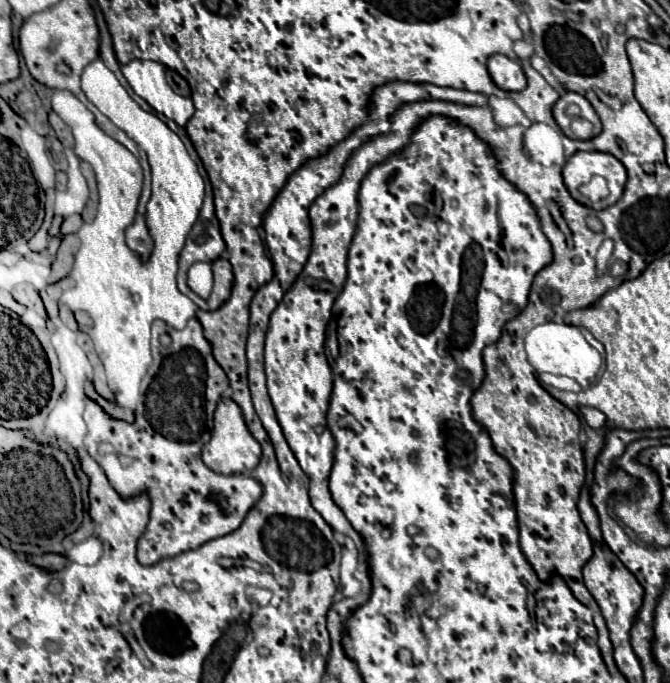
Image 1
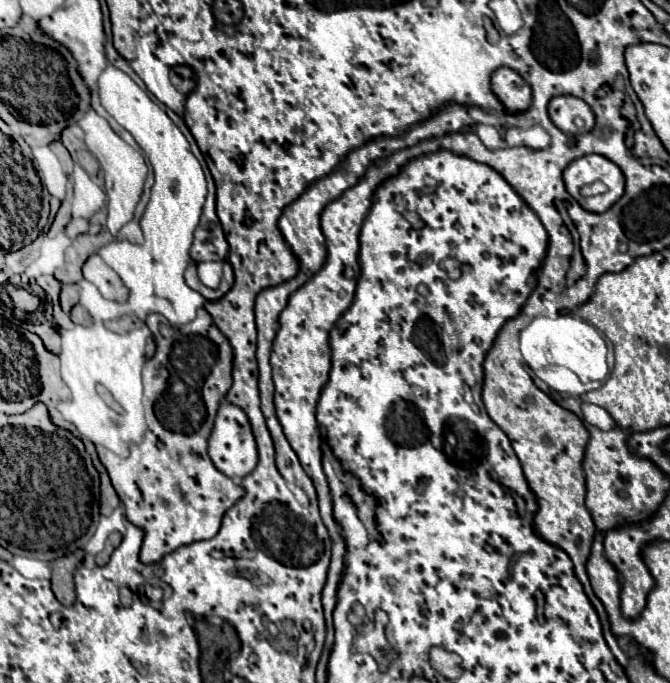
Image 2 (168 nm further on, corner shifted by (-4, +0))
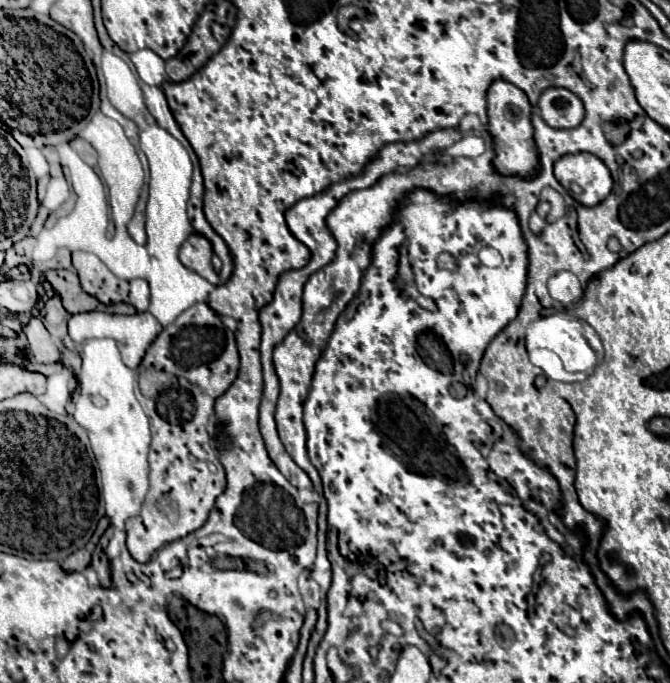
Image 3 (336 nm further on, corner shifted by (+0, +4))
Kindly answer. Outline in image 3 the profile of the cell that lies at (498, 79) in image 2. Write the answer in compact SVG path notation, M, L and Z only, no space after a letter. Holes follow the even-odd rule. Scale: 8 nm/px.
M495 81L489 87L487 93L487 129L495 143L495 157L493 167L501 175L515 175L523 179L533 179L539 171L539 151L533 141L533 125L531 125L531 105L527 101L527 95L507 83L507 81Z

